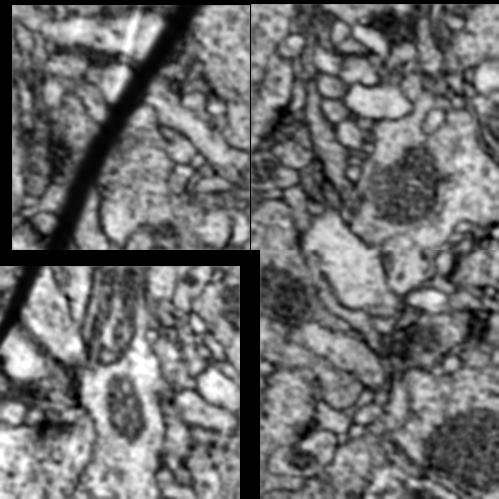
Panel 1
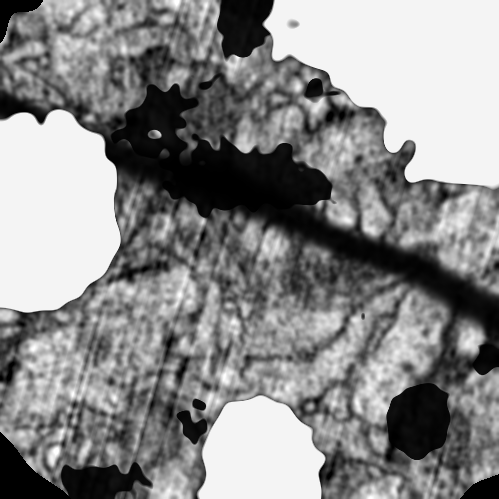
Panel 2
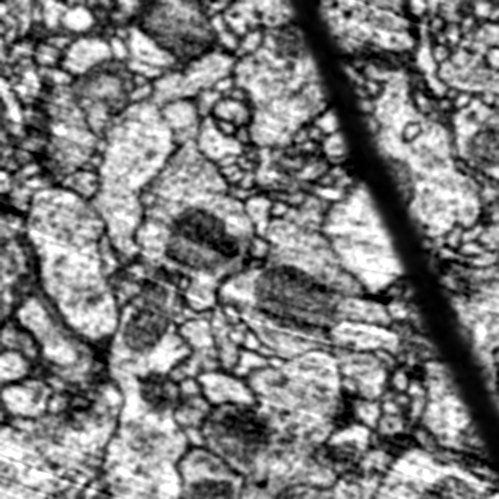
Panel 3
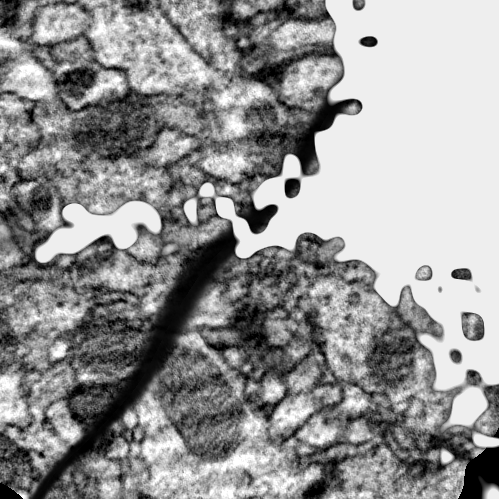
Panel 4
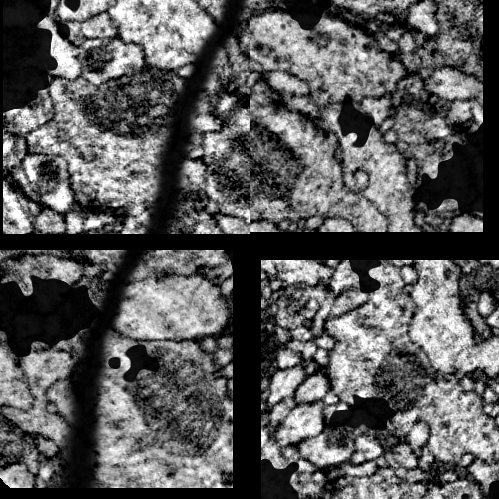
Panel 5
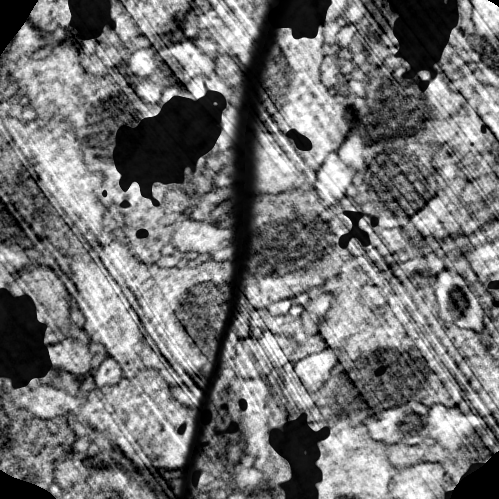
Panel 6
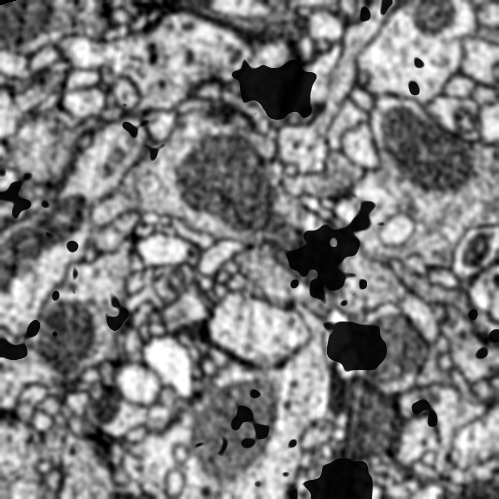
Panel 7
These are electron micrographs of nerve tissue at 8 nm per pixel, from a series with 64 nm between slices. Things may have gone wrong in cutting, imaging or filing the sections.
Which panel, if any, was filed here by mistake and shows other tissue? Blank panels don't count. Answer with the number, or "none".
none

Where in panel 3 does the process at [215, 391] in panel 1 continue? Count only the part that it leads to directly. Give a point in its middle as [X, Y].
[250, 360]

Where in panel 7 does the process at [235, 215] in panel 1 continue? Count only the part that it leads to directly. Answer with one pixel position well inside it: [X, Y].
[157, 250]

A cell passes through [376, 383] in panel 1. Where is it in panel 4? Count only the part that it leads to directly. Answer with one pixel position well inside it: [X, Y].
[155, 296]

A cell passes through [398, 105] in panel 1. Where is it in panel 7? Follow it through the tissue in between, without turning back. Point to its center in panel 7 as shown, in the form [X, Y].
[138, 384]

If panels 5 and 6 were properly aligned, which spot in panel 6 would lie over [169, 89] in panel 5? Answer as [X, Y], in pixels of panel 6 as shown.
[342, 395]

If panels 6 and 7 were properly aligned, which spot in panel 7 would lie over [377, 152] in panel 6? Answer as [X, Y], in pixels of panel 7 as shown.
[368, 374]

